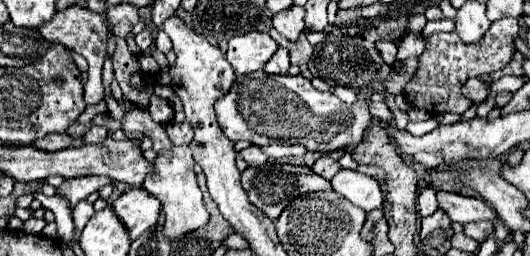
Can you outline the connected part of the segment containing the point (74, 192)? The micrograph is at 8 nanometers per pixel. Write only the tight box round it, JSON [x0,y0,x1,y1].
[56,176,110,208]

